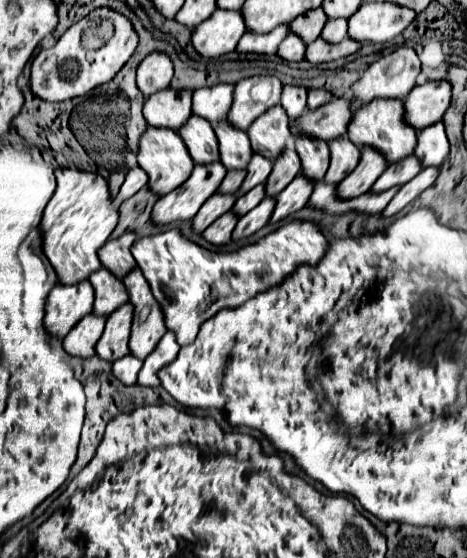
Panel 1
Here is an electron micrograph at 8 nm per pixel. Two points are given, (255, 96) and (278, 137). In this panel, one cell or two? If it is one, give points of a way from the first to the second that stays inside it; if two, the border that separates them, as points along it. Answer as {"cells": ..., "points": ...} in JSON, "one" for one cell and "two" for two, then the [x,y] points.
{"cells":"two","points":[[247,131],[251,124],[254,124],[254,121],[259,119],[259,116],[266,114],[272,107],[279,104]]}

